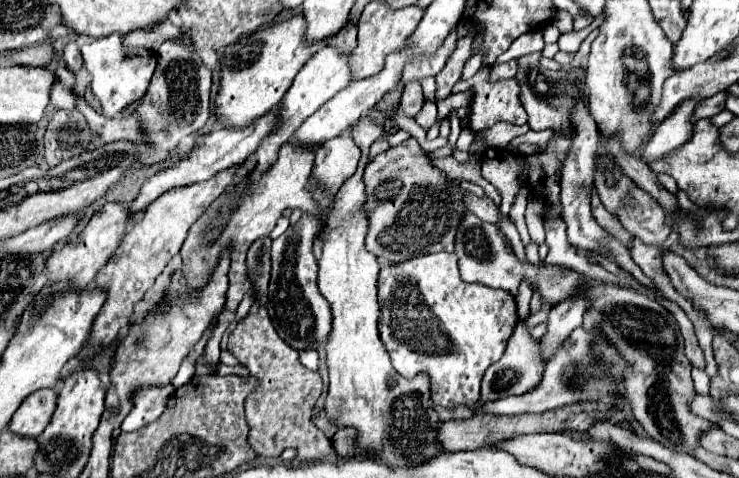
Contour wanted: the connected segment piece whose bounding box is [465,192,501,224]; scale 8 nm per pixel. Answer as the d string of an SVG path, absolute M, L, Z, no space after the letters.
M467 192L467 194L465 194L465 202L467 202L469 212L477 214L481 220L491 222L491 224L499 224L501 214L499 214L499 208L493 204L491 198L487 198L487 196L485 196L485 198L477 198L477 196L473 196L471 192Z

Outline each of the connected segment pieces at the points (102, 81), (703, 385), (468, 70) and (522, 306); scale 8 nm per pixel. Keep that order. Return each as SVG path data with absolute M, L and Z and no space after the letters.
M111 34L105 38L85 42L81 46L81 54L83 54L87 70L95 78L91 82L91 88L97 100L101 100L103 114L107 118L114 118L117 112L121 112L125 107L144 96L157 66L155 52L146 48L123 46L123 34Z
M692 368L691 376L694 383L694 389L698 394L708 394L710 388L710 377L704 370Z
M475 54L475 56L465 64L461 75L462 79L467 80L473 77L473 74L475 74L481 66L483 66L483 58L481 58L481 54Z
M521 286L521 288L519 288L519 296L517 296L517 316L519 316L519 318L527 318L531 294L533 294L533 292L529 290L529 286Z

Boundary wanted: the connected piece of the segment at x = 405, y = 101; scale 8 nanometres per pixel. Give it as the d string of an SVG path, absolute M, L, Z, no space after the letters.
M409 82L403 90L403 96L401 96L401 108L405 112L405 116L413 118L421 106L423 106L423 90L421 90L421 84L419 82Z

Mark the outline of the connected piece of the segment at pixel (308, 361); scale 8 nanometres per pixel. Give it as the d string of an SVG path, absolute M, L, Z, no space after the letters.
M311 348L301 350L301 352L299 352L299 360L301 360L301 364L303 364L305 368L311 368L311 370L317 370L317 366L319 366L319 356L317 356L317 352L311 350Z

